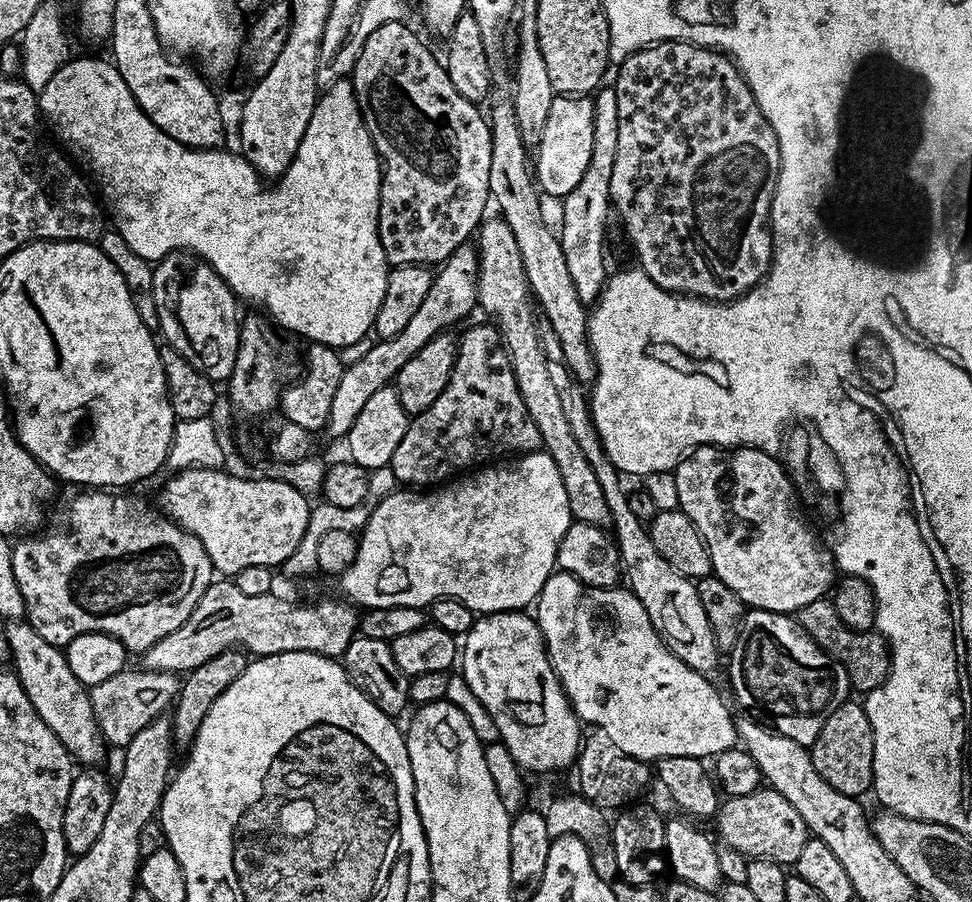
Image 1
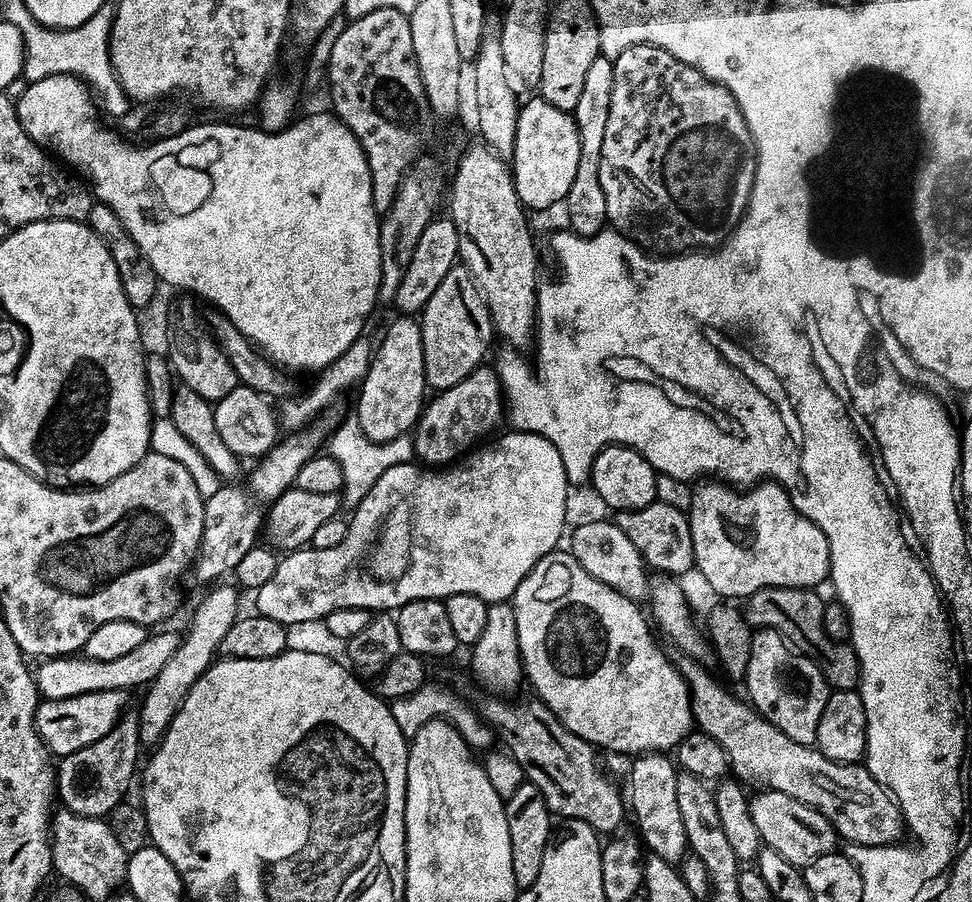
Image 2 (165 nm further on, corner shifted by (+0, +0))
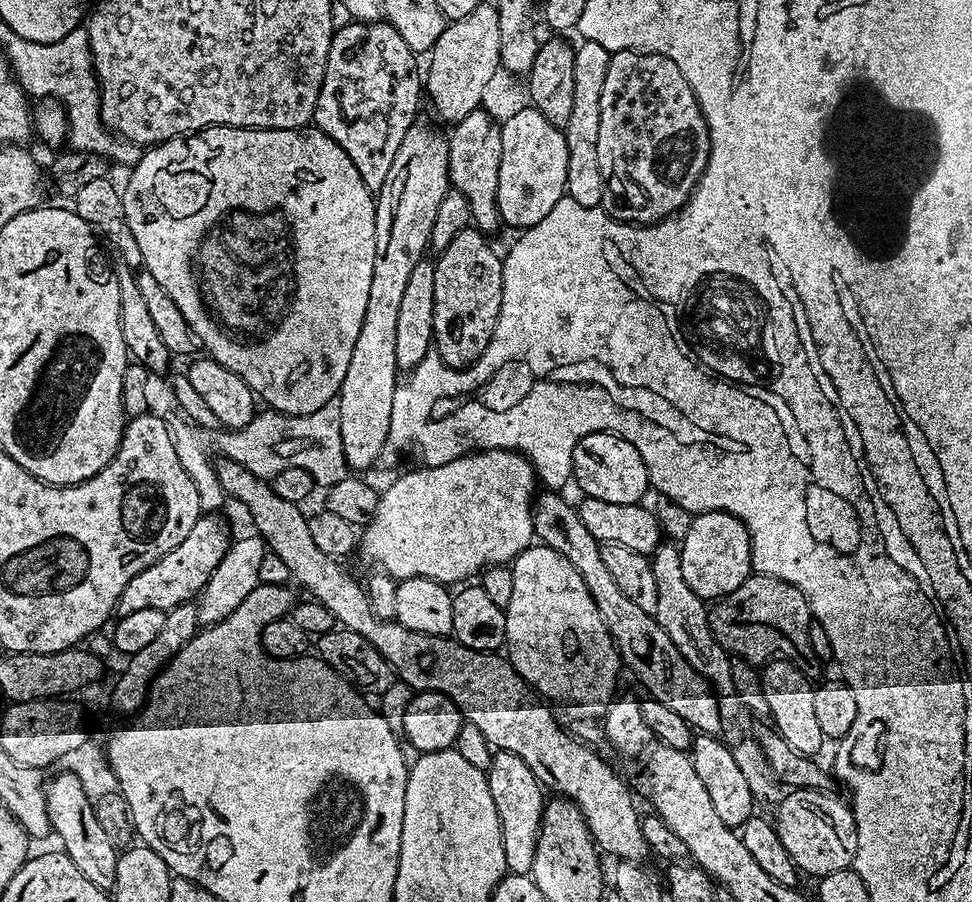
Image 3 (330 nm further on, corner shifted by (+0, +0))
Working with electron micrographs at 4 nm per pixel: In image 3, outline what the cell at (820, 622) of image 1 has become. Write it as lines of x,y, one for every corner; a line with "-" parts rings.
763,574
749,576
738,590
715,601
708,613
714,638
733,657
757,666
773,658
783,658
809,678
816,678
822,668
810,644
808,630
813,623
812,611
802,590

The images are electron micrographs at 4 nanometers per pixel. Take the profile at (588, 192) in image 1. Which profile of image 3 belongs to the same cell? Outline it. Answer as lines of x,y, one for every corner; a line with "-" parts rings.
581,39
579,43
575,45
576,53
574,54
574,107
570,113
570,122
566,122
566,126
562,129
568,151
566,194
574,198
578,206
599,208
604,202
604,179
602,166
598,166
598,126
602,123
602,86
606,82
606,70
610,70
612,53
606,50
606,46
598,46
598,42

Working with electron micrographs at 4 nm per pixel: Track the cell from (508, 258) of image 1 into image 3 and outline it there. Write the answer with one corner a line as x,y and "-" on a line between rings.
485,110
466,114
466,118
455,121
453,132
448,136
448,178
451,187
470,202
472,224
485,234
492,234
502,228
498,210
498,166
502,162
502,134
500,124

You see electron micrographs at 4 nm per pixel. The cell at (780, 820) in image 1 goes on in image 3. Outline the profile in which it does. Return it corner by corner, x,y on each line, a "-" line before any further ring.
793,788
781,795
774,815
778,838
786,846
786,854
796,863
801,873
809,872
813,878
834,874
834,870
852,868
858,850
856,816
828,790
818,788

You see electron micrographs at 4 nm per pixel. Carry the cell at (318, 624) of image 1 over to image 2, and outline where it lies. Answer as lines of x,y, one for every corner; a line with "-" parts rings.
160,632
150,634
146,638
146,642
142,642
142,646
137,646
130,654
125,654
122,658
113,658
110,662
98,662
91,660
90,657
83,654
73,654
70,656
53,656
45,659
44,664
39,669
35,669
34,675
36,678
36,690
45,700
61,700
62,698
74,698
78,694
90,694
98,690
118,690
119,692
127,693
128,688
143,689
145,686
152,683
154,678
158,678
162,666
166,666
166,662
170,662
170,658
176,652
178,636
172,632

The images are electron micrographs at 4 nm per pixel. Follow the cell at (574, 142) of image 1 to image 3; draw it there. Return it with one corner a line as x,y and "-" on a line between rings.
527,106
514,114
512,118
506,118
500,124
502,134
502,162
498,166
498,210
501,221
515,230
533,228
561,198
566,195
566,138
563,131
556,128
534,107

